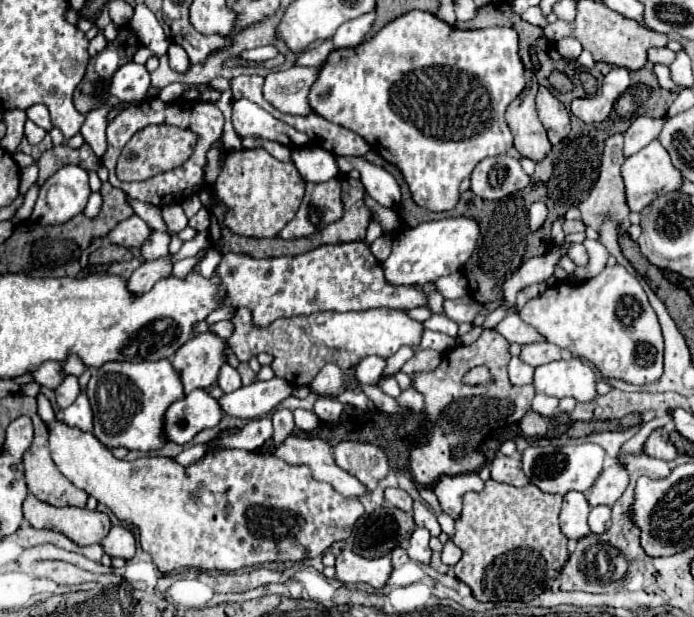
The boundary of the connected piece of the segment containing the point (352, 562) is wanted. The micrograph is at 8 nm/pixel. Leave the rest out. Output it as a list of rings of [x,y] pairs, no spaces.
[[[344,549],[336,557],[336,579],[340,579],[342,583],[366,583],[374,589],[382,589],[390,573],[392,565],[388,555],[366,559],[350,549]]]

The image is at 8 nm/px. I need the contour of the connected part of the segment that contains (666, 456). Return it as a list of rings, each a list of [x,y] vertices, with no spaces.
[[[664,427],[650,433],[650,437],[646,439],[646,445],[644,445],[644,453],[648,457],[656,457],[656,459],[664,459],[664,461],[672,461],[678,455],[676,447],[668,441],[668,431]]]

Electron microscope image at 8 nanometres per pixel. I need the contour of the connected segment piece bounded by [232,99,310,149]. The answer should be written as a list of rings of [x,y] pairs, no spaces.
[[[248,99],[234,101],[232,123],[234,123],[234,129],[240,137],[258,135],[258,137],[264,137],[270,141],[278,141],[278,143],[292,147],[292,149],[310,143],[310,139],[304,133],[278,121],[268,111],[264,111],[262,107],[258,107],[256,103],[252,103]]]

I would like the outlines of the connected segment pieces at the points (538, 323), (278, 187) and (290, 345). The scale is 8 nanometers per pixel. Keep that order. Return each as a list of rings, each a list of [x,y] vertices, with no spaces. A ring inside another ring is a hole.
[[[622,265],[606,267],[596,279],[582,285],[558,283],[548,287],[540,297],[524,305],[520,317],[538,329],[546,341],[594,363],[608,379],[648,385],[662,377],[664,339],[658,317],[638,279]]]
[[[234,149],[226,153],[226,161],[218,181],[214,183],[218,199],[230,207],[226,225],[246,237],[276,237],[290,223],[304,199],[306,183],[294,163],[282,163],[264,149]]]
[[[378,307],[368,311],[348,311],[348,313],[320,311],[312,315],[278,319],[266,329],[254,327],[248,309],[238,309],[236,315],[232,317],[232,325],[234,333],[230,335],[228,343],[240,361],[248,361],[258,353],[268,353],[274,357],[272,361],[274,375],[290,381],[292,385],[310,385],[326,363],[334,363],[348,377],[352,377],[352,381],[348,383],[350,389],[358,389],[356,365],[364,357],[380,355],[388,359],[402,345],[412,345],[414,349],[418,349],[424,331],[422,325],[410,319],[404,311],[388,307]],[[312,349],[316,349],[316,357],[310,355]]]

